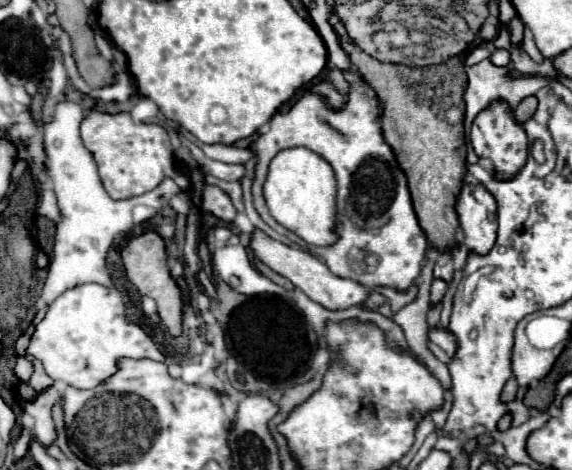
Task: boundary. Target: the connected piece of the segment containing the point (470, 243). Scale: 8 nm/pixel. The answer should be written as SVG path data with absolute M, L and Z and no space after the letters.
M465 183L457 197L457 215L463 229L463 243L469 251L485 255L497 237L495 199L481 183Z

